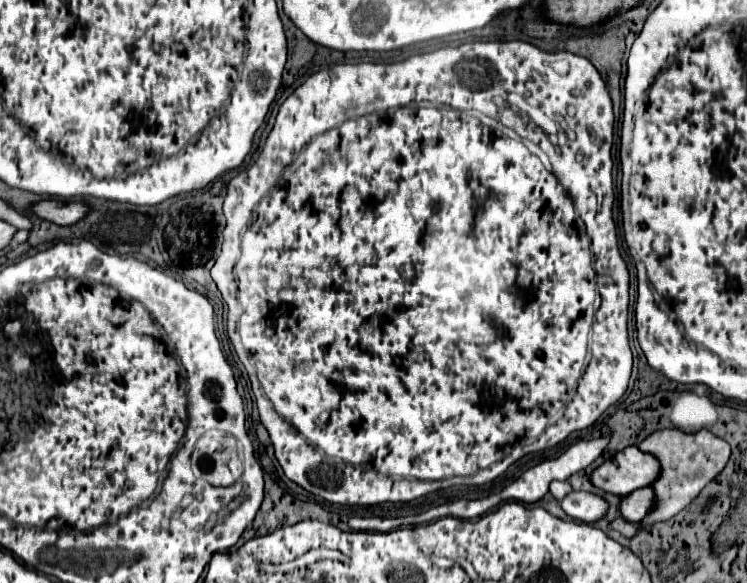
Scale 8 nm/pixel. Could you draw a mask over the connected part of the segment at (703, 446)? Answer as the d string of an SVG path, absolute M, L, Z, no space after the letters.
M680 428L656 430L650 436L646 436L638 444L638 448L656 456L662 464L662 476L658 476L658 480L654 480L652 484L654 496L658 496L658 504L654 504L654 512L650 512L650 516L646 516L646 520L642 520L638 528L646 528L656 522L668 520L680 510L684 510L702 492L702 488L726 466L730 456L730 444L724 438L712 434L708 428L702 428L692 434Z

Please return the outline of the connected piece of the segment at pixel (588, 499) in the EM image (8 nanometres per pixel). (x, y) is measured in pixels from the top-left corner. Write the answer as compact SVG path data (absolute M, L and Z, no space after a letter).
M570 492L566 494L562 500L560 500L560 506L562 510L574 518L574 520L580 520L580 522L596 522L600 520L604 514L606 514L606 500L600 498L598 494L592 494L592 492Z

